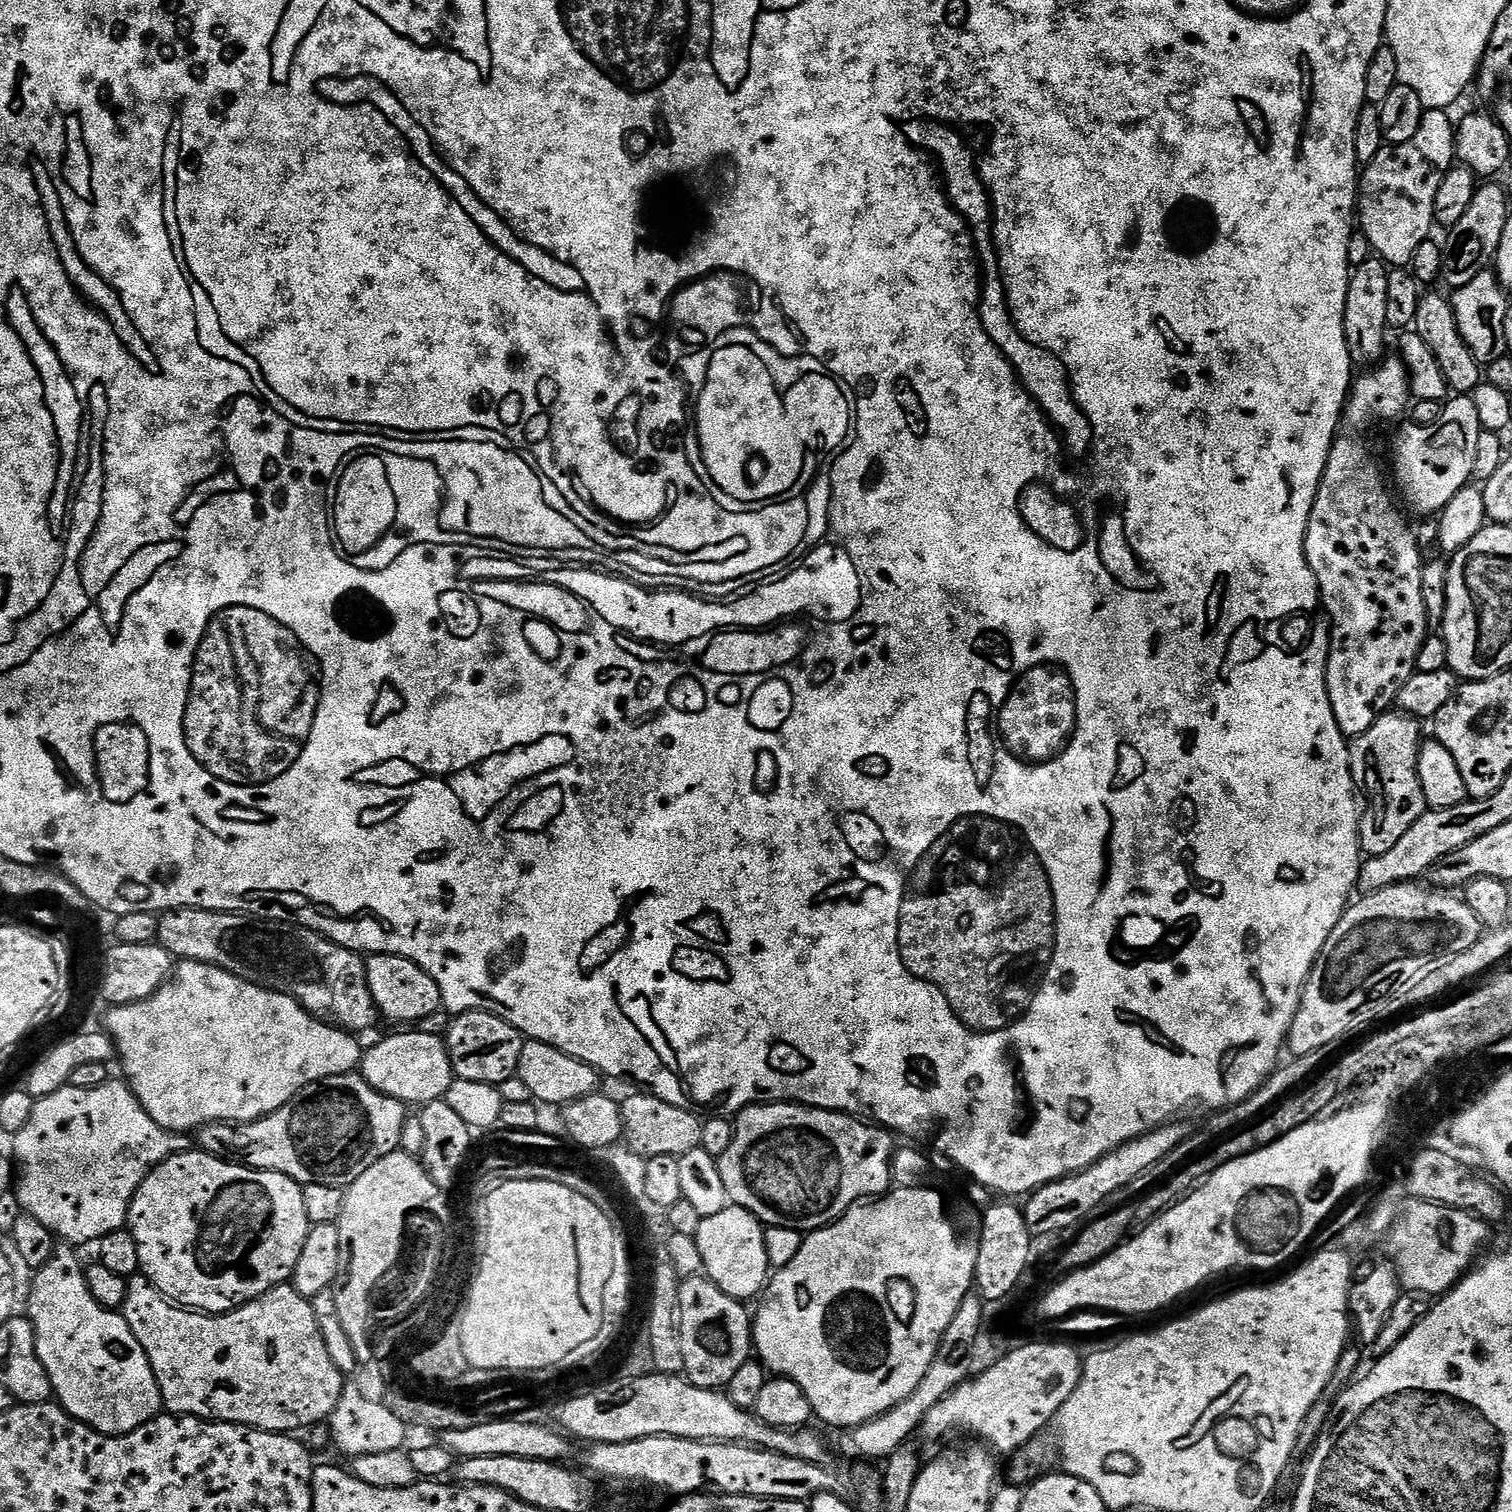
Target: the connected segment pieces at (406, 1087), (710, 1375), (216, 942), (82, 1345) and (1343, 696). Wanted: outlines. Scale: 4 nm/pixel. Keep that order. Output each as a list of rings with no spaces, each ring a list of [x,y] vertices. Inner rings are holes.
[[[396,1030],[393,1036],[378,1041],[369,1052],[367,1049],[363,1053],[358,1068],[374,1090],[401,1100],[406,1106],[423,1106],[443,1100],[454,1079],[447,1043],[439,1036],[419,1030]]]
[[[690,1276],[680,1282],[680,1306],[678,1309],[678,1327],[680,1330],[680,1345],[682,1346],[683,1375],[694,1386],[713,1390],[727,1389],[730,1378],[747,1362],[753,1359],[754,1345],[752,1342],[753,1317],[747,1312],[741,1301],[730,1298],[714,1281],[707,1276]]]
[[[173,908],[160,916],[156,935],[159,944],[177,961],[197,960],[203,964],[216,964],[252,984],[273,988],[292,996],[306,1009],[320,1018],[335,1022],[345,1032],[368,1032],[378,1021],[376,1004],[370,994],[366,978],[365,957],[358,952],[335,944],[320,933],[303,928],[301,924],[285,924],[278,920],[262,920],[238,912],[207,912],[201,908]]]
[[[57,1246],[50,1262],[35,1269],[27,1317],[34,1326],[38,1358],[42,1358],[42,1366],[46,1366],[46,1374],[60,1407],[76,1420],[89,1424],[96,1432],[106,1436],[125,1436],[161,1415],[160,1387],[146,1358],[146,1350],[142,1350],[138,1338],[134,1338],[123,1315],[104,1308],[94,1294],[90,1294],[86,1268],[83,1263],[80,1265],[76,1252],[77,1249],[72,1246]]]
[[[1341,431],[1336,439],[1332,441],[1332,449],[1328,452],[1328,461],[1324,467],[1324,477],[1320,480],[1320,488],[1316,491],[1316,501],[1308,519],[1308,533],[1306,534],[1304,549],[1306,550],[1310,570],[1316,576],[1317,582],[1320,583],[1322,607],[1330,621],[1330,647],[1328,649],[1328,693],[1330,694],[1330,702],[1334,706],[1338,726],[1344,731],[1345,736],[1355,738],[1362,735],[1366,730],[1370,730],[1370,726],[1374,726],[1374,722],[1378,717],[1383,716],[1397,703],[1402,686],[1406,686],[1406,682],[1416,671],[1418,650],[1422,646],[1422,642],[1429,636],[1430,627],[1422,590],[1423,570],[1426,560],[1422,555],[1413,525],[1408,525],[1408,520],[1400,513],[1395,498],[1388,493],[1388,484],[1384,481],[1384,472],[1380,469],[1379,462],[1372,457],[1371,450],[1352,432]]]

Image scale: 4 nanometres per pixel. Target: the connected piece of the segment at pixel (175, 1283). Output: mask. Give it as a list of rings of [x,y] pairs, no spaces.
[[[193,1150],[177,1152],[176,1155],[163,1160],[157,1168],[149,1171],[148,1177],[144,1179],[142,1186],[134,1194],[131,1206],[128,1207],[127,1227],[138,1246],[140,1272],[161,1292],[165,1300],[181,1308],[205,1314],[223,1314],[232,1312],[235,1308],[250,1303],[251,1300],[257,1300],[262,1294],[266,1294],[279,1284],[291,1281],[294,1266],[298,1266],[298,1258],[302,1255],[302,1246],[306,1246],[306,1234],[310,1225],[306,1218],[304,1189],[295,1180],[283,1176],[281,1172],[262,1172],[259,1168],[233,1164],[230,1160],[220,1160],[209,1152]]]

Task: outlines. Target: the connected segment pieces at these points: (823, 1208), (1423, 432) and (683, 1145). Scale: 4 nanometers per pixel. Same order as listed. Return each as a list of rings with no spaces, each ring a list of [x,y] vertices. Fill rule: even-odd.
[[[761,1102],[744,1108],[734,1120],[734,1138],[730,1142],[730,1150],[718,1157],[722,1182],[726,1186],[726,1194],[729,1201],[737,1208],[745,1208],[750,1214],[754,1214],[757,1220],[765,1226],[786,1226],[797,1228],[805,1234],[815,1232],[817,1228],[824,1228],[840,1219],[849,1208],[855,1208],[857,1204],[867,1201],[869,1198],[879,1198],[893,1187],[892,1182],[892,1154],[894,1151],[893,1133],[889,1129],[881,1128],[872,1122],[849,1116],[847,1112],[831,1112],[821,1108],[808,1108],[804,1104],[791,1102]]]
[[[1458,394],[1445,403],[1443,414],[1438,422],[1432,424],[1417,424],[1408,422],[1394,440],[1394,472],[1399,486],[1409,506],[1420,518],[1433,517],[1443,511],[1450,499],[1458,490],[1467,487],[1475,475],[1475,455],[1478,452],[1478,438],[1483,432],[1479,421],[1478,410],[1475,409],[1471,395]]]
[[[640,1090],[637,1096],[623,1097],[620,1109],[624,1127],[623,1143],[646,1160],[659,1156],[681,1157],[700,1147],[702,1120],[693,1109],[679,1108],[644,1090]]]

